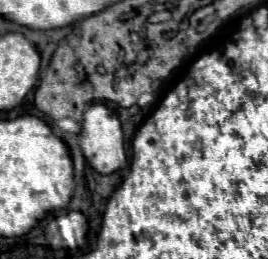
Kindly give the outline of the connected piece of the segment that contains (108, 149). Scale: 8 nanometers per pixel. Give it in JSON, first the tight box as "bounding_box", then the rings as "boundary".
{"bounding_box":[81,104,125,174],"boundary":[[[91,104],[83,114],[81,150],[99,174],[111,174],[125,164],[123,130],[117,114],[105,104]]]}

